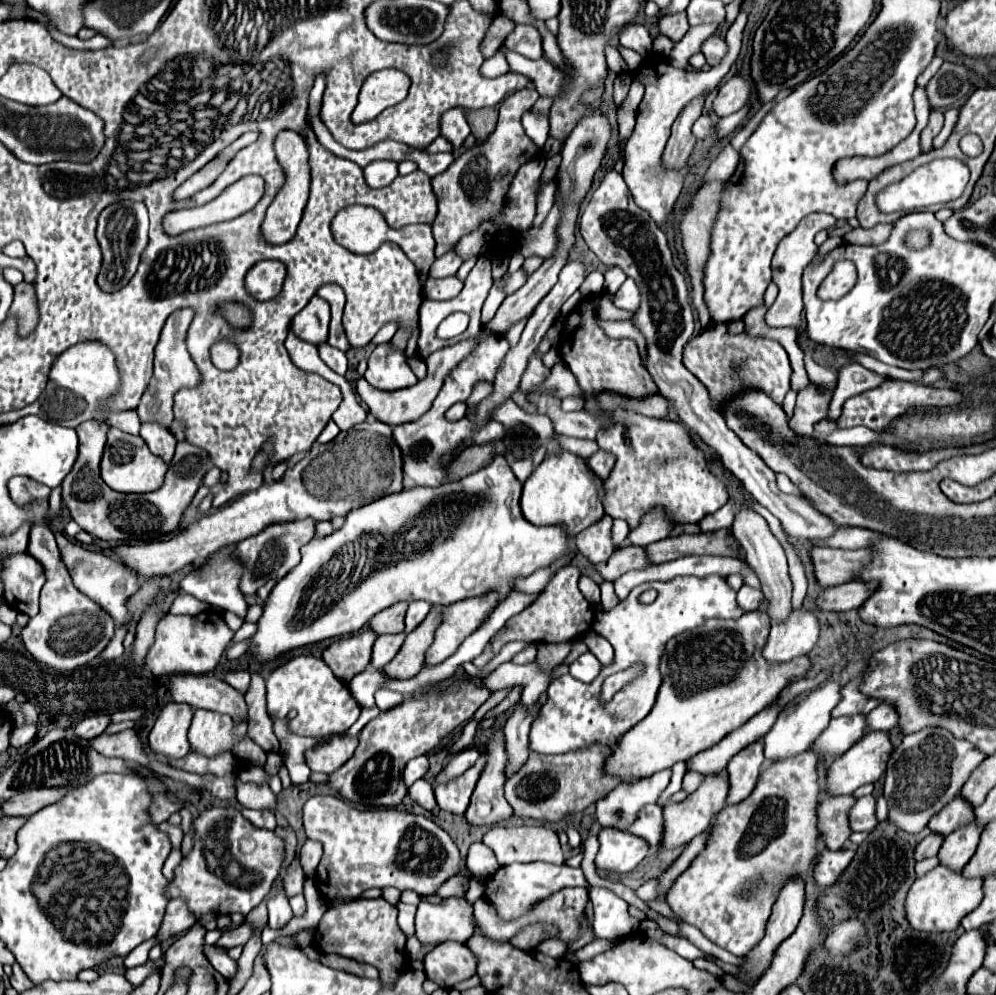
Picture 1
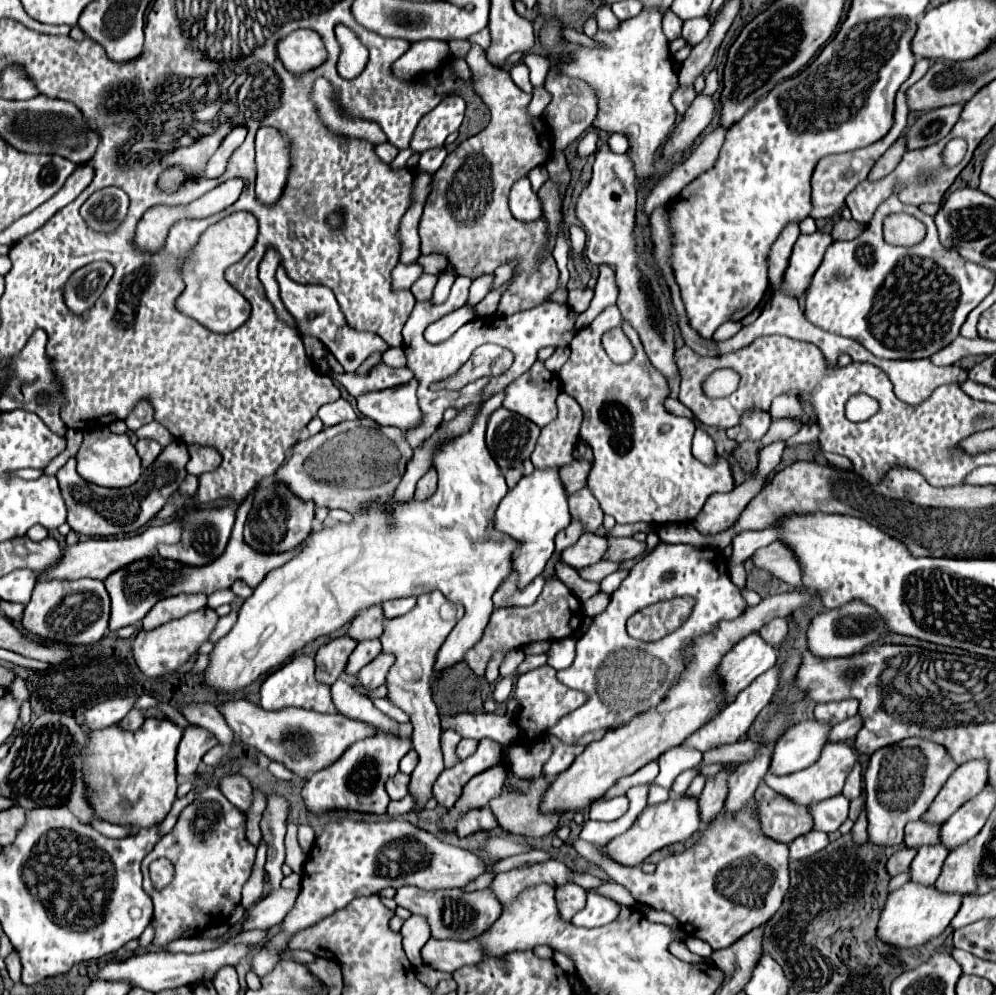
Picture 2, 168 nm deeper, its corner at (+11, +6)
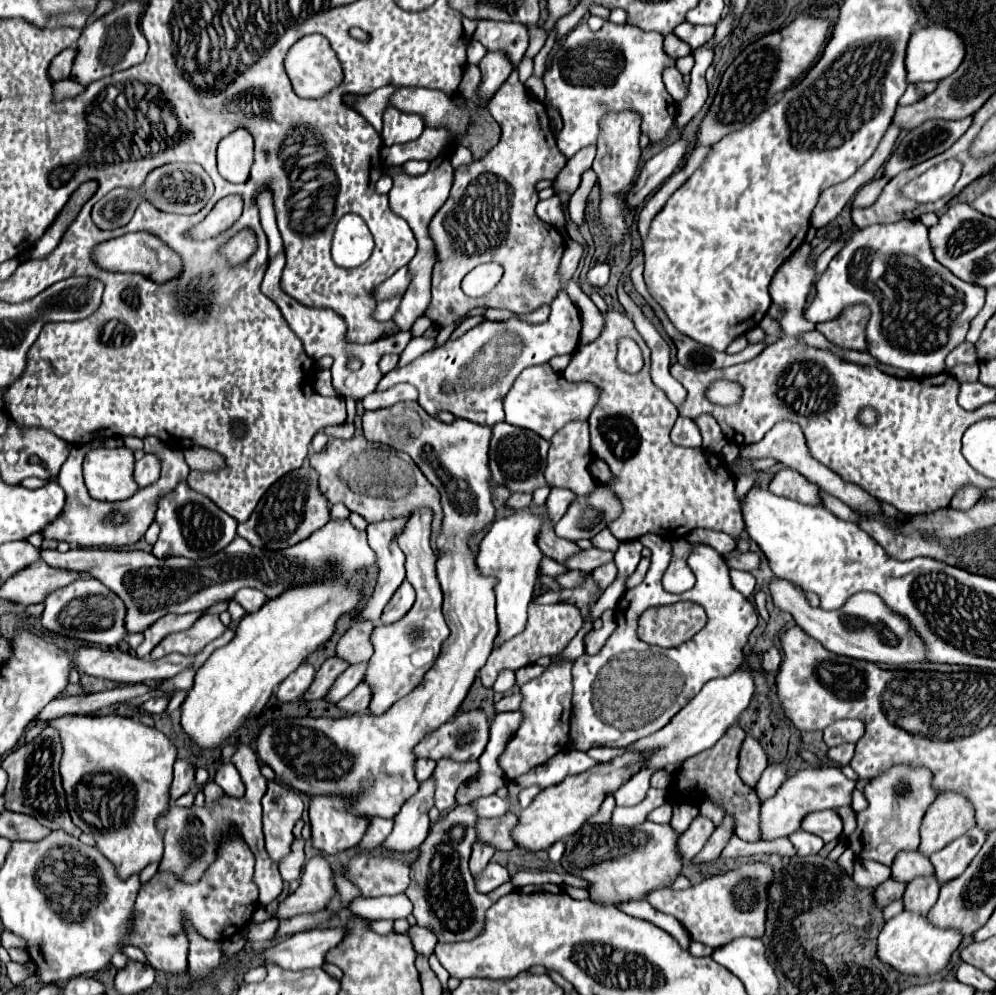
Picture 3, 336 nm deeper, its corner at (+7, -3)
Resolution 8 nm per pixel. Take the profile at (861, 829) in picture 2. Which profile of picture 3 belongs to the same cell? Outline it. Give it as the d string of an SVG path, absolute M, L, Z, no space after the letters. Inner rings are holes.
M856 857L852 877L860 887L878 887L886 877L890 877L890 867L880 865L878 861Z

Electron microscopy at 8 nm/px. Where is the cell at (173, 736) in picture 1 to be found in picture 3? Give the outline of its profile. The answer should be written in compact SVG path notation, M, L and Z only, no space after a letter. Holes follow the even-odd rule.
M64 715L50 721L60 731L64 757L60 773L68 795L68 809L76 827L96 839L96 847L116 865L120 879L140 873L148 863L162 859L164 833L156 827L160 815L170 809L172 765L178 757L176 745L168 735L146 727L132 717L120 715Z

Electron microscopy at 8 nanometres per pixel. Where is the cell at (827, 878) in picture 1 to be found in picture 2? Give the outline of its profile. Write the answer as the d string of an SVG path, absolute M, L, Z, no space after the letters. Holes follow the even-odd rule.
M810 830L808 834L802 834L788 844L790 858L794 858L794 860L802 860L806 856L812 856L826 846L828 846L828 836L824 832L816 832L816 830Z

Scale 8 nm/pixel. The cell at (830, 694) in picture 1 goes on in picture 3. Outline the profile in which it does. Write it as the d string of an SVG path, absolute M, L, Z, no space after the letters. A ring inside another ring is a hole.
M726 813L724 821L716 827L716 831L712 833L712 837L704 845L704 849L694 857L694 863L704 863L704 861L718 859L720 853L722 853L722 849L726 847L726 843L730 841L732 835L734 835L734 815Z

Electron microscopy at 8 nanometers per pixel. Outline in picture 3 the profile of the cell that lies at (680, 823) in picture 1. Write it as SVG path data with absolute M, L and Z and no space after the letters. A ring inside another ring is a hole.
M644 821L640 827L630 831L618 831L610 823L600 827L584 823L566 839L562 867L572 875L590 881L590 899L598 903L616 905L620 901L644 899L644 895L656 887L670 887L674 877L680 873L682 855L678 851L678 837L680 835L668 823L658 825Z

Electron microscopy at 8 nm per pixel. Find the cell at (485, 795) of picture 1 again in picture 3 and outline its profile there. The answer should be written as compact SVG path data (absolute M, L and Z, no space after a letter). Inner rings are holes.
M474 841L472 857L470 857L472 875L476 875L476 871L480 871L480 867L486 867L486 863L490 861L492 855L494 855L494 847L490 847L490 845L482 843L482 841Z

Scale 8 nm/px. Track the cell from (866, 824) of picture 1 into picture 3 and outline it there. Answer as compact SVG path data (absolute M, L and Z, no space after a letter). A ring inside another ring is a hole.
M816 811L804 817L802 829L822 837L824 843L830 843L842 835L842 819L836 811Z

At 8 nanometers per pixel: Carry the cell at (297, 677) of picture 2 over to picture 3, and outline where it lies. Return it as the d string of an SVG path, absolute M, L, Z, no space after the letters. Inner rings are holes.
M302 663L292 675L288 675L288 679L284 679L284 683L278 685L276 699L280 703L302 701L304 693L312 685L312 681L314 681L314 667L308 663Z

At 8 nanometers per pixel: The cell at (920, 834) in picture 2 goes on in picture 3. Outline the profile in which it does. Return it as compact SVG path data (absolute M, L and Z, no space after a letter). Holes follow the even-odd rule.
M900 851L892 863L892 877L908 883L916 875L932 875L934 865L926 855L920 855L920 851Z

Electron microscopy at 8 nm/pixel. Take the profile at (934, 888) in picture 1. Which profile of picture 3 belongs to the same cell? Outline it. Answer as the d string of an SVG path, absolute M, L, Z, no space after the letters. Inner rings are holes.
M902 911L884 923L878 935L878 957L906 975L934 975L948 965L950 955L960 945L960 939L962 935L956 929L940 929L928 923L928 917L922 913Z

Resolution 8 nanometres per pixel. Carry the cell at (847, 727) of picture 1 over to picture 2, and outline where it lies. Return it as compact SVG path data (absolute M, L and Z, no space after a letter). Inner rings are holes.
M816 720L800 722L792 726L780 742L776 742L776 750L772 752L772 768L770 772L776 776L798 772L820 756L826 736L830 732L828 724L820 724Z

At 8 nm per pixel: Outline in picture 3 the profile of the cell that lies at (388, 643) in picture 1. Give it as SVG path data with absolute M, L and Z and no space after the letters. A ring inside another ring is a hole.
M356 663L356 665L350 665L338 679L336 683L332 685L332 691L326 695L330 701L338 703L342 697L346 697L362 679L364 679L364 673L368 669L368 663Z

